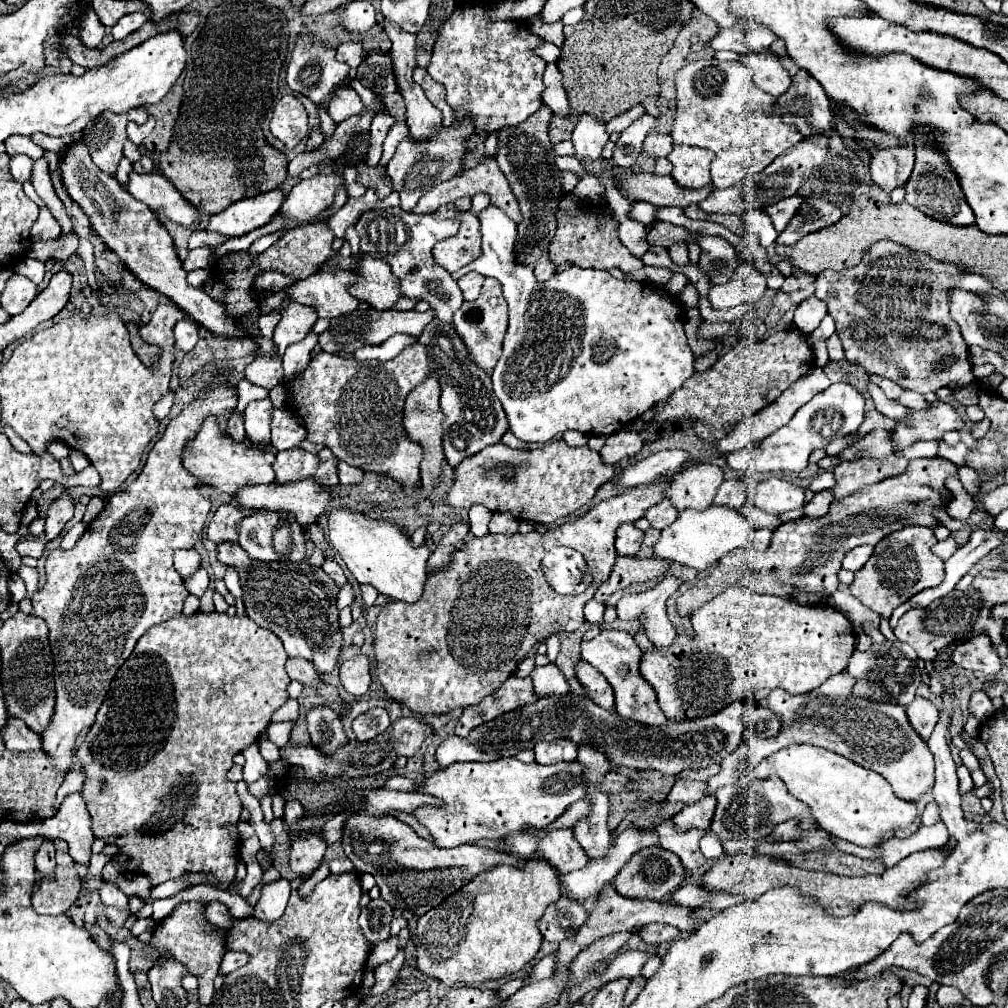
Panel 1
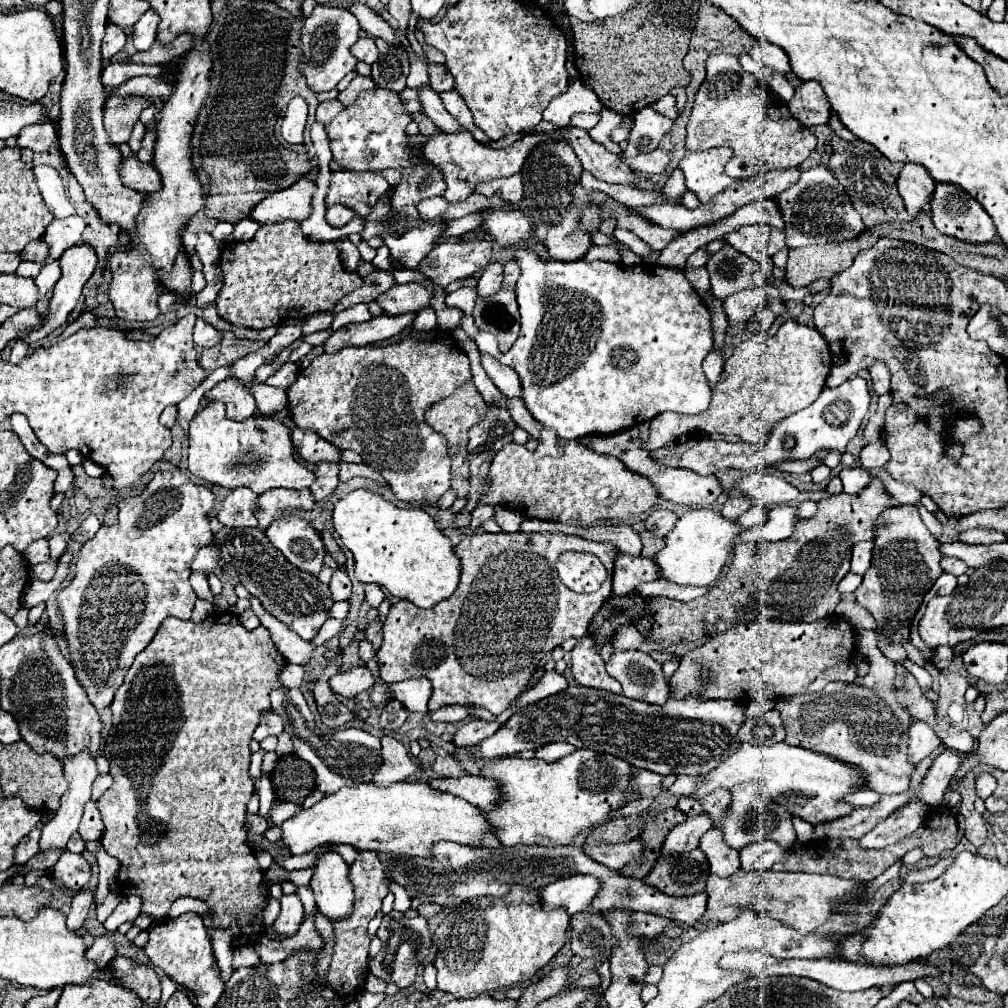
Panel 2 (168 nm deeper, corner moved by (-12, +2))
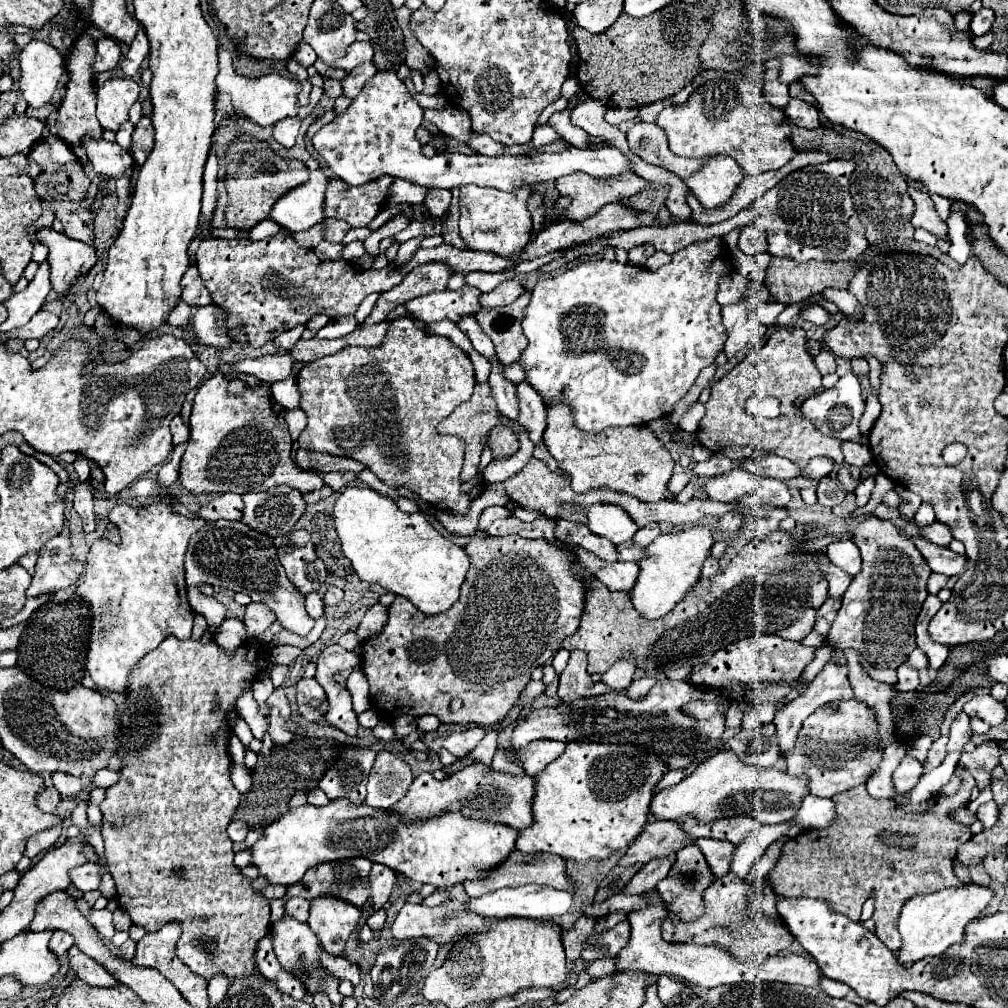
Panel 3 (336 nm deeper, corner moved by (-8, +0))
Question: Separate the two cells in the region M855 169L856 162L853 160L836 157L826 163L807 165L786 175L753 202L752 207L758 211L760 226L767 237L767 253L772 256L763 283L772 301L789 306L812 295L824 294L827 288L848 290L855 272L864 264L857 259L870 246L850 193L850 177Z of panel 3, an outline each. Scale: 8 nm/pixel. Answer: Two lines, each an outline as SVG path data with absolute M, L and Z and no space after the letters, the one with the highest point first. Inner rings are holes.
M833 157L826 163L793 171L758 197L752 207L758 211L760 226L767 237L767 253L788 257L797 263L811 260L856 262L870 243L850 193L850 177L855 169L853 160Z
M774 257L770 260L767 268L767 277L763 284L766 285L768 294L772 301L782 303L783 305L797 304L812 295L824 294L825 289L834 288L848 290L849 282L852 281L855 272L863 266L863 261L856 262L821 262L807 261L806 263L797 263L788 257Z

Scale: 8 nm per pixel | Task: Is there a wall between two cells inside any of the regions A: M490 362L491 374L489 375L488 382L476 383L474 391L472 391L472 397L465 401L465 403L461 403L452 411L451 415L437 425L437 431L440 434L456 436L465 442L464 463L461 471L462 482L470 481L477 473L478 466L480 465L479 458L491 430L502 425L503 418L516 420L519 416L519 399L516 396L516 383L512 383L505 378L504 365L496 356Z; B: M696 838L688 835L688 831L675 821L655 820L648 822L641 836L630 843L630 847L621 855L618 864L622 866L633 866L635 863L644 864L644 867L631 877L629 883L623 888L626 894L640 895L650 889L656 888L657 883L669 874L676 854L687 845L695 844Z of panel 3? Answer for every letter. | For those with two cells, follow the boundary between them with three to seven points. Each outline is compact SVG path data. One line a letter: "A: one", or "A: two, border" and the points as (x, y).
A: two, border (488, 381), (491, 387), (491, 396), (494, 399), (499, 414), (503, 417)
B: two, border (675, 854), (671, 853), (663, 857), (652, 858), (644, 864)

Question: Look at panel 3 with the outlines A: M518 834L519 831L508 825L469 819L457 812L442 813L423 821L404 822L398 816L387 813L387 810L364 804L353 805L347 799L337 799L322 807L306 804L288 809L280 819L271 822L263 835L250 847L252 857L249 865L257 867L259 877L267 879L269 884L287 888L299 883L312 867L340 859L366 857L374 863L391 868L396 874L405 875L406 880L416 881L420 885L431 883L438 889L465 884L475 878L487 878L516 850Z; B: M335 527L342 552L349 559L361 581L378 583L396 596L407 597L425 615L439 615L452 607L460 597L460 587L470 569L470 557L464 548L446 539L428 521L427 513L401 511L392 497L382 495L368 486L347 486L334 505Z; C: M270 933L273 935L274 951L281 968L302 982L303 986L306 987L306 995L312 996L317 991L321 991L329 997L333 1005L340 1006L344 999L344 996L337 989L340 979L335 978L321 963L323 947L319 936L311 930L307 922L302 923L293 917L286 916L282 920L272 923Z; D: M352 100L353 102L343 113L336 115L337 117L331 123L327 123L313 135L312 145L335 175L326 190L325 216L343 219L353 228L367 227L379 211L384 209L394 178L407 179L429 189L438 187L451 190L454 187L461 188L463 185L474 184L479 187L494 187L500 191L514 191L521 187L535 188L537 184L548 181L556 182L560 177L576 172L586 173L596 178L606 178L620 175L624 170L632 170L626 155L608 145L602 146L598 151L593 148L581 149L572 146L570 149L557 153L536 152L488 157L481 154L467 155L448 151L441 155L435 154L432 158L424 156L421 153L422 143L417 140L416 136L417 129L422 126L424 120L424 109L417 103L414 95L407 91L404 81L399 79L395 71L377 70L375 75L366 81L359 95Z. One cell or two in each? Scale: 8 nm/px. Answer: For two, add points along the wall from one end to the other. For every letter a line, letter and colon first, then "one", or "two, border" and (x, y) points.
A: one
B: one
C: one
D: two, border (334, 176), (340, 177), (348, 185), (361, 185), (384, 176), (393, 178)

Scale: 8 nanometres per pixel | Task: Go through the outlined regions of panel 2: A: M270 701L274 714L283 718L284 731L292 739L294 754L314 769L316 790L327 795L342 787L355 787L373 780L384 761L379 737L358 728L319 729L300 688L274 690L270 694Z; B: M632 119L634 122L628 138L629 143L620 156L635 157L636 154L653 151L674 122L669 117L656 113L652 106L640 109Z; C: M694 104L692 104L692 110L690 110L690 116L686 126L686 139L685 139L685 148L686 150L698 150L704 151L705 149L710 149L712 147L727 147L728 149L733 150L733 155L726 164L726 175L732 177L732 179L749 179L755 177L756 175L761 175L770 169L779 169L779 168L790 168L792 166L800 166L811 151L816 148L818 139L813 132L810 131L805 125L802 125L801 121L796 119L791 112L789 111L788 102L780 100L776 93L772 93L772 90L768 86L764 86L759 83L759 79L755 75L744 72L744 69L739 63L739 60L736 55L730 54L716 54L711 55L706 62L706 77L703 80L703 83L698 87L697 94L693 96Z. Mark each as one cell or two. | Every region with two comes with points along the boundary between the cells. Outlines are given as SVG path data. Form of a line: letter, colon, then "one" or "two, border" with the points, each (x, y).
A: one
B: one
C: one

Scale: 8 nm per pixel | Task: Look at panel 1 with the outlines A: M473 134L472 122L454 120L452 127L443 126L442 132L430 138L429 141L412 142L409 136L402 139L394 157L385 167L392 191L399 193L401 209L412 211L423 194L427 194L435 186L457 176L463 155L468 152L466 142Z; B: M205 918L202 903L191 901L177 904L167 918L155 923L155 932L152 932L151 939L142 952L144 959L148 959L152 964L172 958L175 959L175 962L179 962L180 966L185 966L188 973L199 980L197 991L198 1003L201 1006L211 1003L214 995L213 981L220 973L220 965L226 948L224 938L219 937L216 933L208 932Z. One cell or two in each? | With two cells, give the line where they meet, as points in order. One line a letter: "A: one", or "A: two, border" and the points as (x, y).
A: one
B: one

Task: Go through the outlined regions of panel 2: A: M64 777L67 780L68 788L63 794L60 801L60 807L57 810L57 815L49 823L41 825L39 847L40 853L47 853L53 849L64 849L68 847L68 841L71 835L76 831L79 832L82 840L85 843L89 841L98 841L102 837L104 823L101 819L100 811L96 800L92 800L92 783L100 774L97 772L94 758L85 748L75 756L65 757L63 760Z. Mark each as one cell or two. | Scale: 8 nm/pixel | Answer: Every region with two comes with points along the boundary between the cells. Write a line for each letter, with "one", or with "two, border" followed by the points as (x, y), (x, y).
A: two, border (90, 800), (82, 807), (83, 810), (78, 821), (77, 830)

